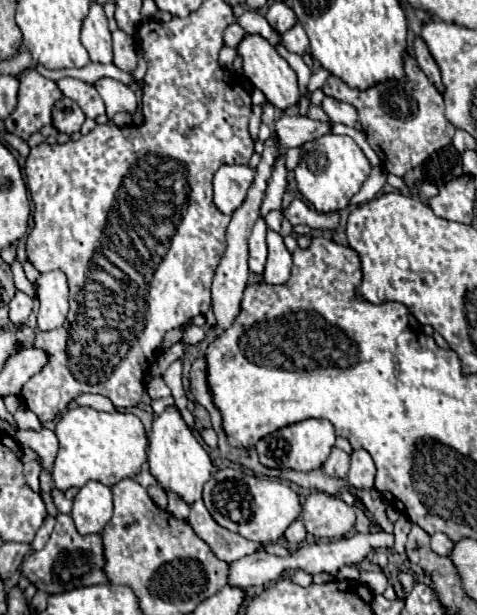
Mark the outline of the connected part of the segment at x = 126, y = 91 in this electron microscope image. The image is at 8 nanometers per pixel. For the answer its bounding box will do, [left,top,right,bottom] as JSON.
[94,77,138,117]

